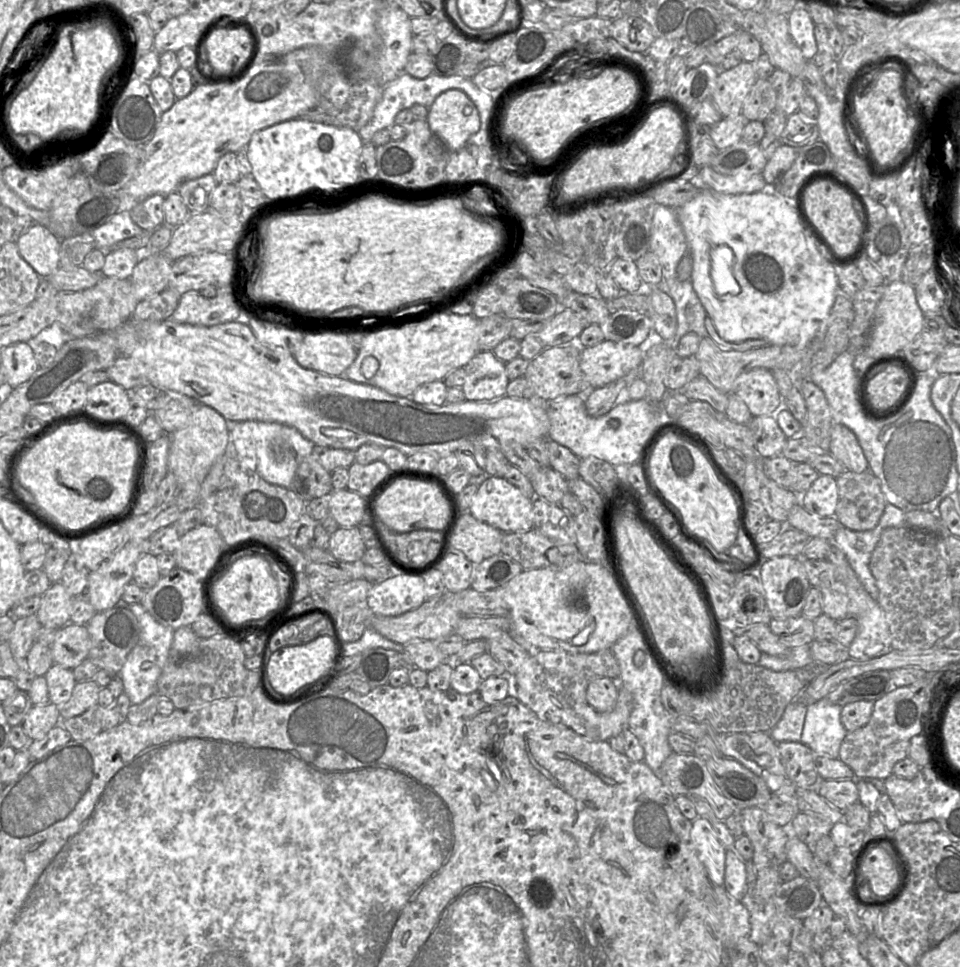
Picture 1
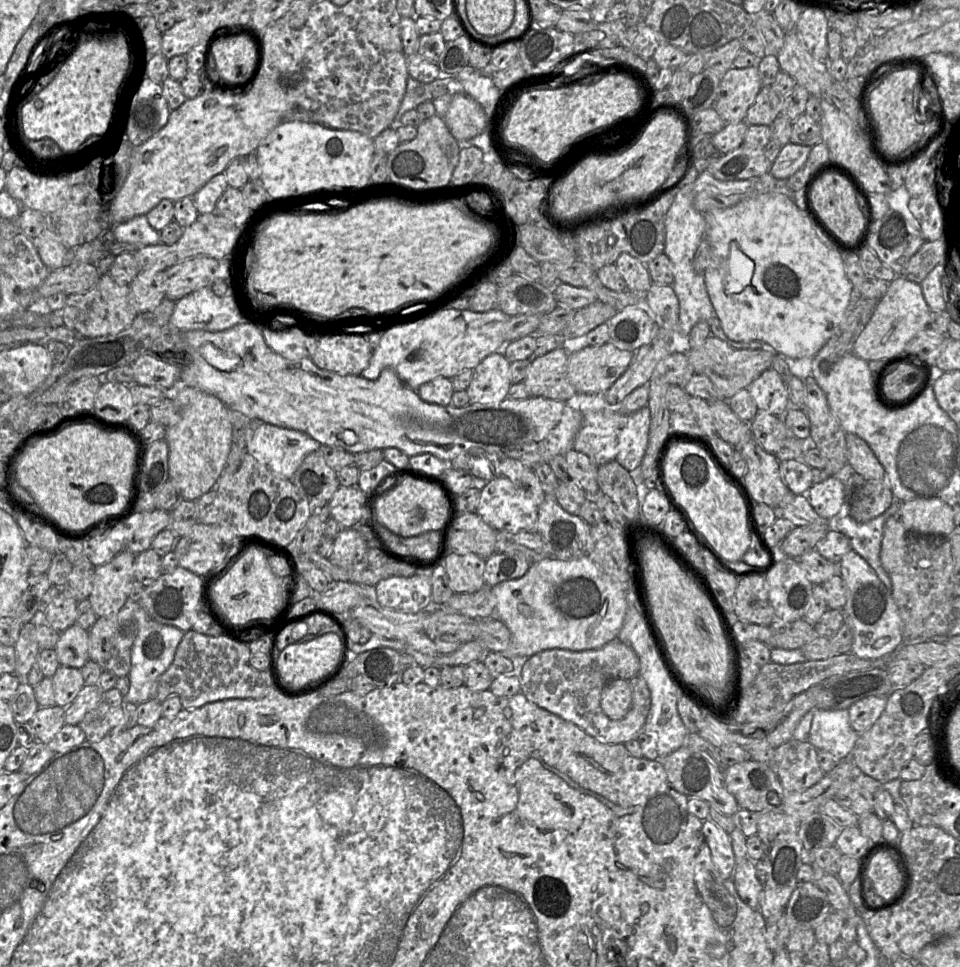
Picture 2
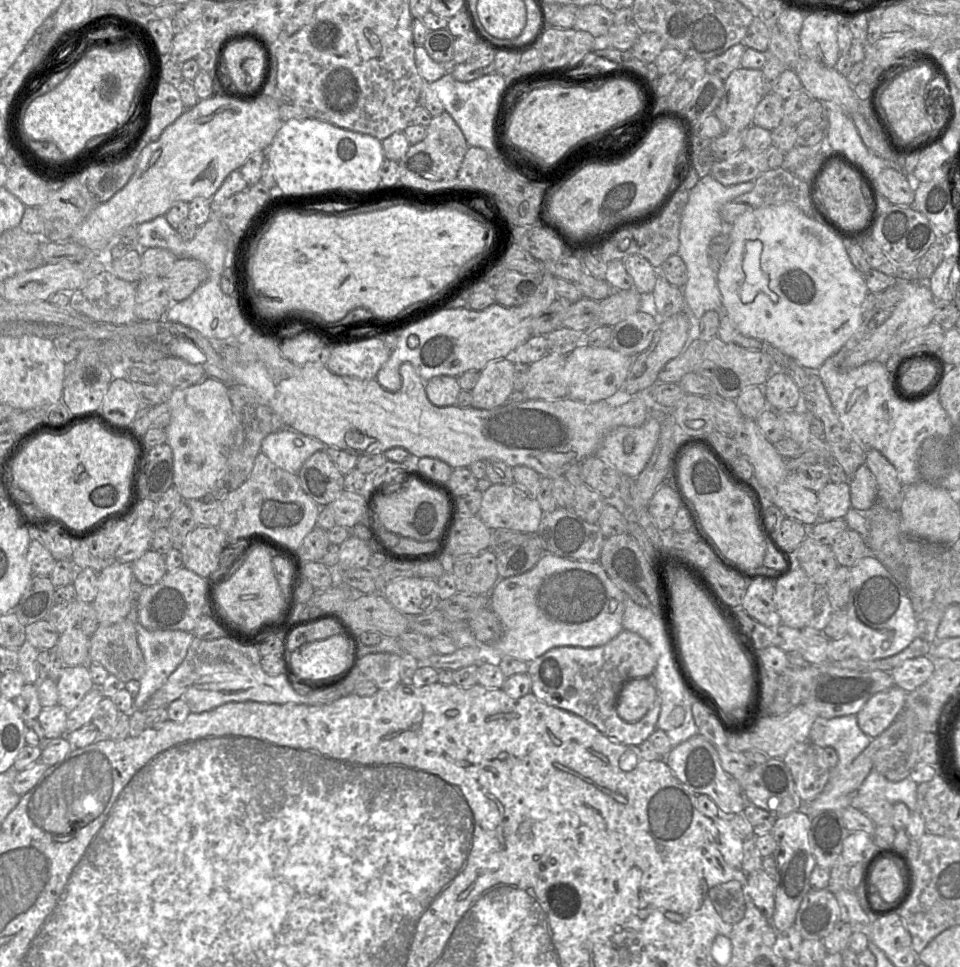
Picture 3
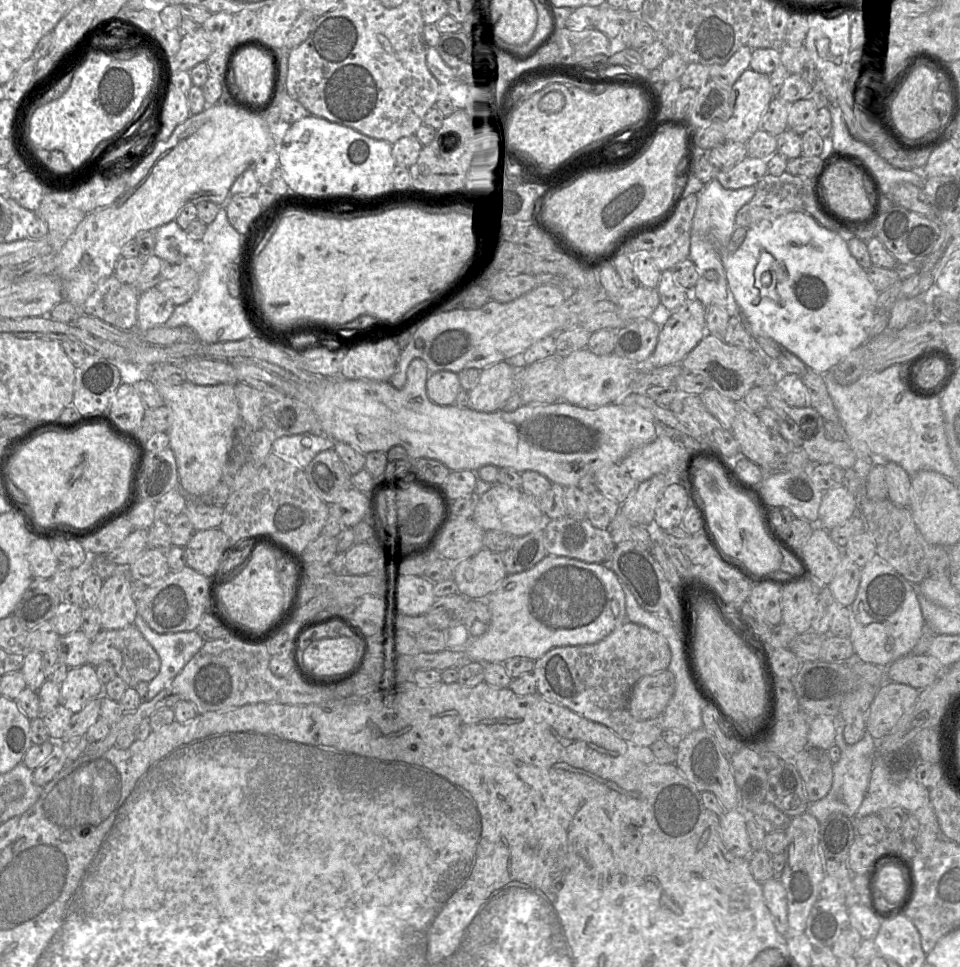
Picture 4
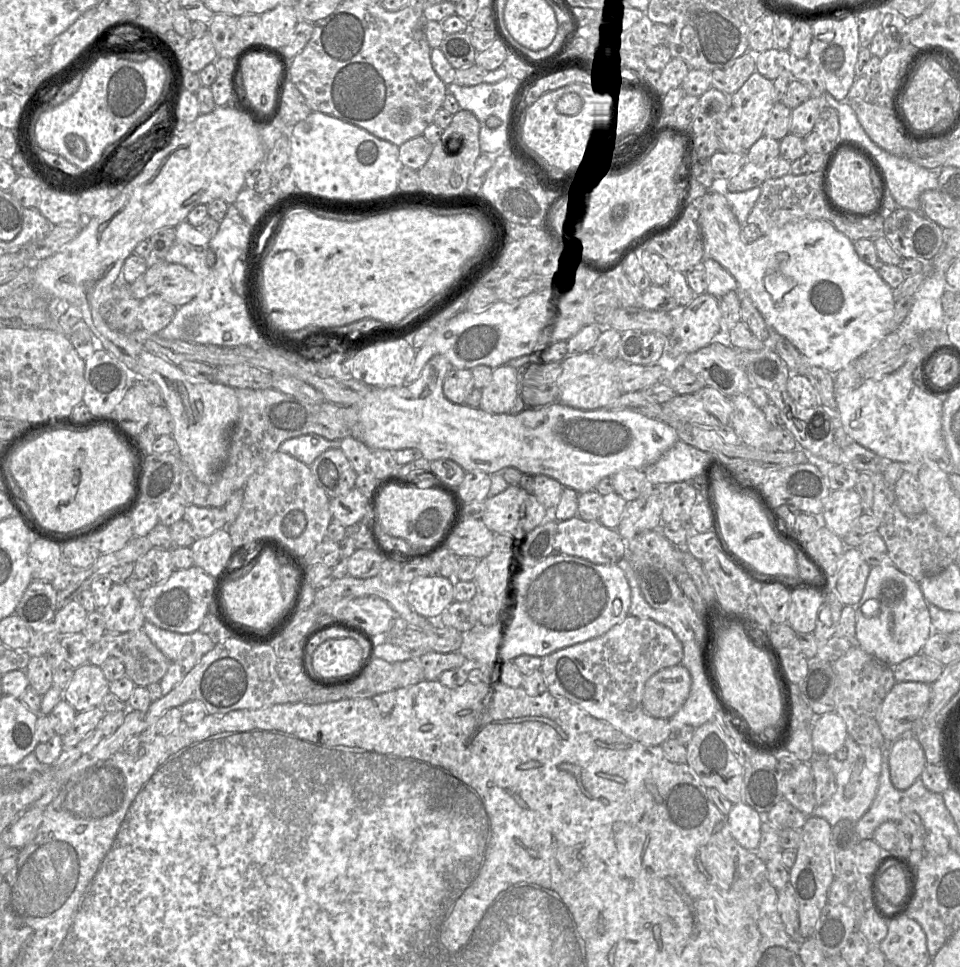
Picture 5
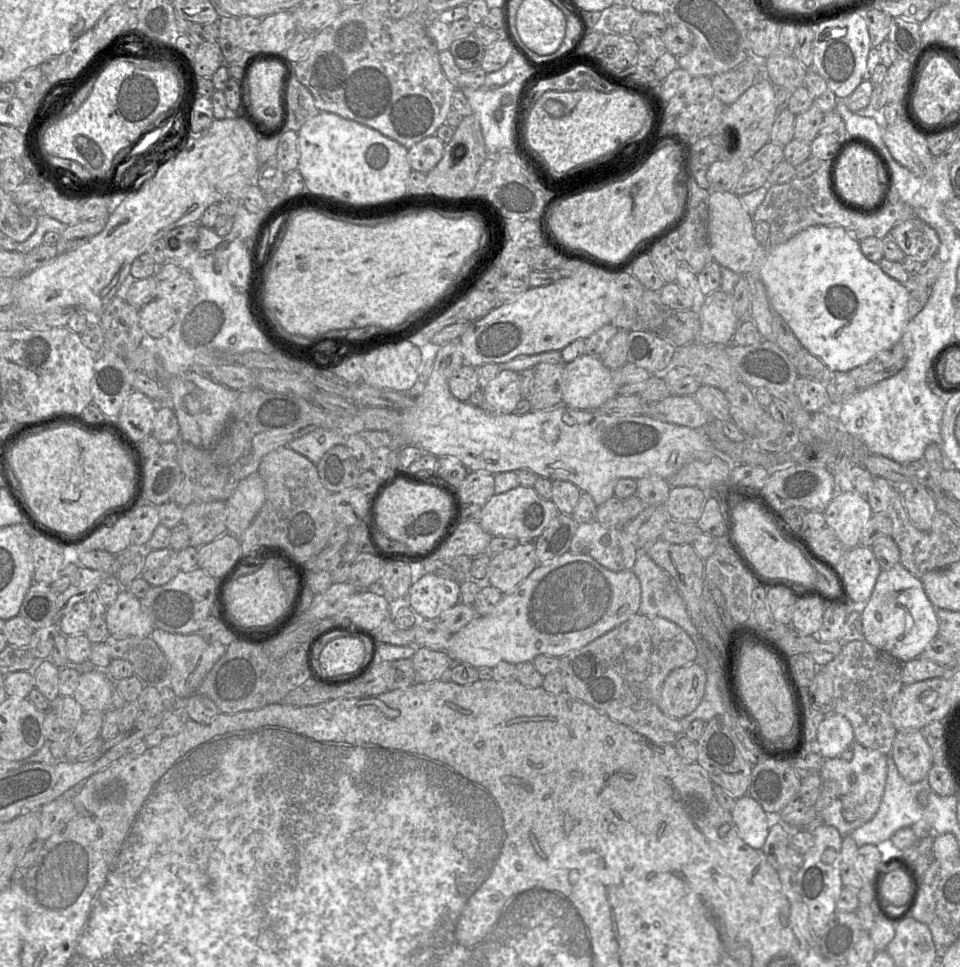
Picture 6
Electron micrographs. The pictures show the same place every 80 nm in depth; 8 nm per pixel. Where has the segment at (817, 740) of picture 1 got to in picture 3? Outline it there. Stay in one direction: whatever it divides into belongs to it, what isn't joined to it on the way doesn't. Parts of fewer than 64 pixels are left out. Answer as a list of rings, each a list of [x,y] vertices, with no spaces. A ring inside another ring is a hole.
[[[856,715],[836,717],[826,720],[821,740],[814,744],[832,747],[838,754],[838,763],[833,774],[844,771],[870,744],[868,737],[858,726]]]

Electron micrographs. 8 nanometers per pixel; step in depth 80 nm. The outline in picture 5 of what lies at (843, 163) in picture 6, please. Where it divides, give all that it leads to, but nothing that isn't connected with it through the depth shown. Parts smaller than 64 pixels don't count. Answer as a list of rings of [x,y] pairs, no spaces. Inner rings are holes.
[[[860,151],[840,152],[829,173],[832,198],[843,207],[865,211],[875,205],[873,166]]]

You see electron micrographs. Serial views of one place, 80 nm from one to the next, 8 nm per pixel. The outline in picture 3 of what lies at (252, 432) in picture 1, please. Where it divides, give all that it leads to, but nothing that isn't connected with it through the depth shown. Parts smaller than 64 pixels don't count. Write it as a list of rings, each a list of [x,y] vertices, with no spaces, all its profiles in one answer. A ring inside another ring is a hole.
[[[288,428],[268,434],[261,445],[262,453],[291,473],[297,473],[312,454],[325,449],[326,445],[320,440]]]

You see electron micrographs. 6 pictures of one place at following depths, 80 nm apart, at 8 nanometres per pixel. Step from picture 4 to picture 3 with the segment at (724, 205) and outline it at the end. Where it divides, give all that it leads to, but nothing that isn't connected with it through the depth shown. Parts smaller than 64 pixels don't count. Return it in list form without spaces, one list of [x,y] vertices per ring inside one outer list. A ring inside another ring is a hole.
[[[708,174],[705,177],[700,178],[697,184],[690,190],[689,199],[682,213],[680,222],[679,249],[677,252],[684,261],[688,273],[687,282],[682,288],[684,295],[684,311],[682,312],[686,312],[689,321],[688,344],[699,338],[700,321],[707,311],[714,310],[718,312],[720,319],[721,314],[724,313],[722,298],[716,279],[716,269],[709,260],[709,244],[715,236],[721,232],[725,232],[725,223],[721,216],[721,208],[734,198],[751,191],[753,189],[753,184],[753,181],[747,181],[731,186],[725,186]]]

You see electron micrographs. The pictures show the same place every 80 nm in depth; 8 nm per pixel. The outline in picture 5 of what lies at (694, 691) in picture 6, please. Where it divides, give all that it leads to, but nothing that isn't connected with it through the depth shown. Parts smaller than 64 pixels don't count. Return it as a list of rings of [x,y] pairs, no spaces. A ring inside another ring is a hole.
[[[683,665],[661,669],[646,682],[642,707],[655,718],[670,719],[684,704],[691,688],[691,675]]]

